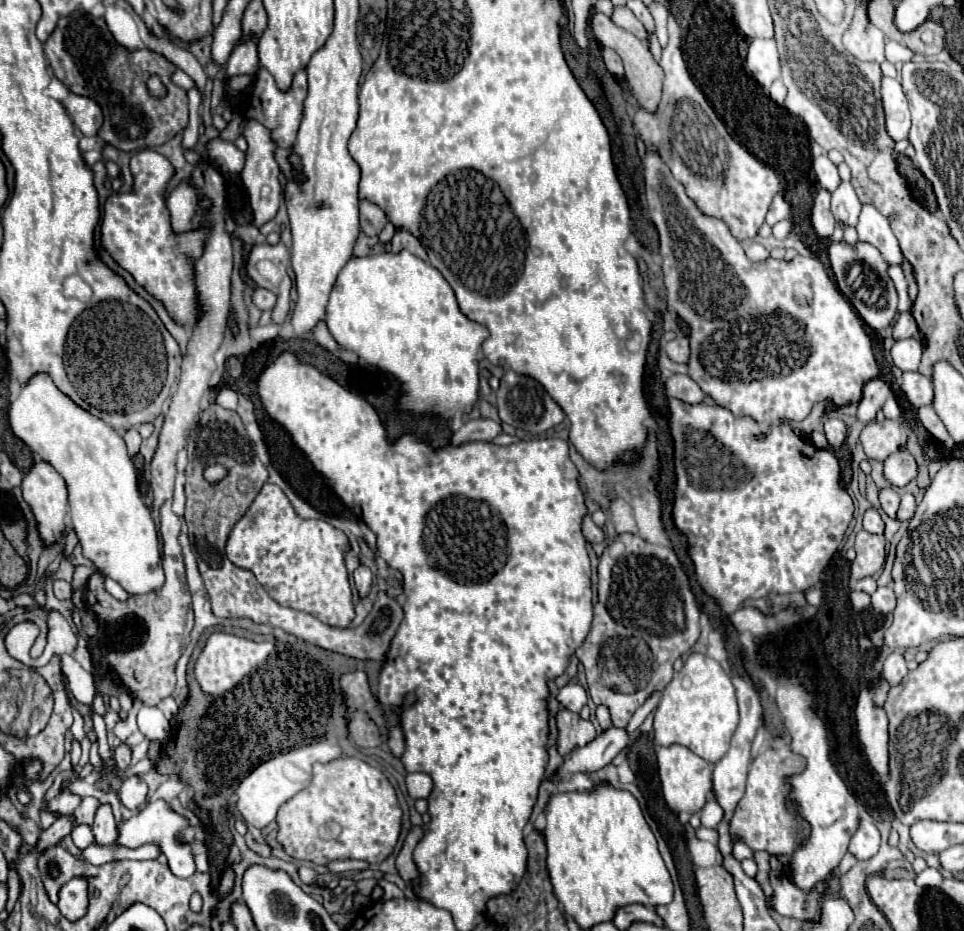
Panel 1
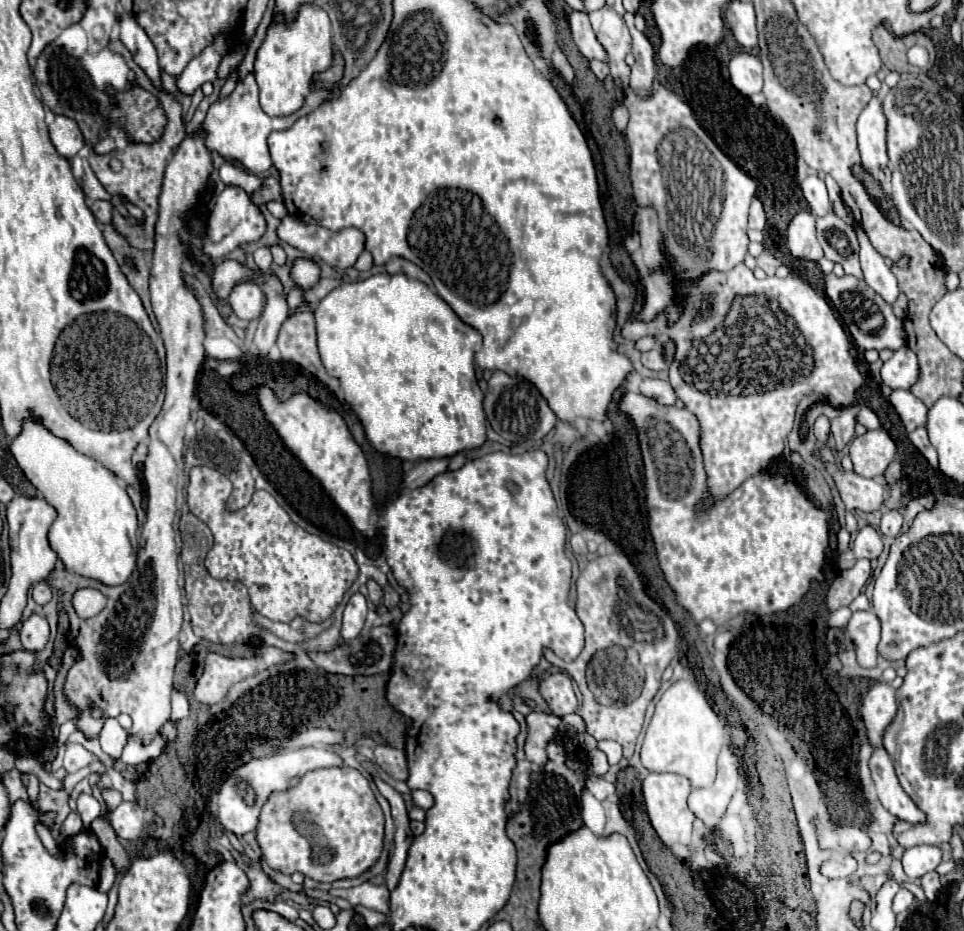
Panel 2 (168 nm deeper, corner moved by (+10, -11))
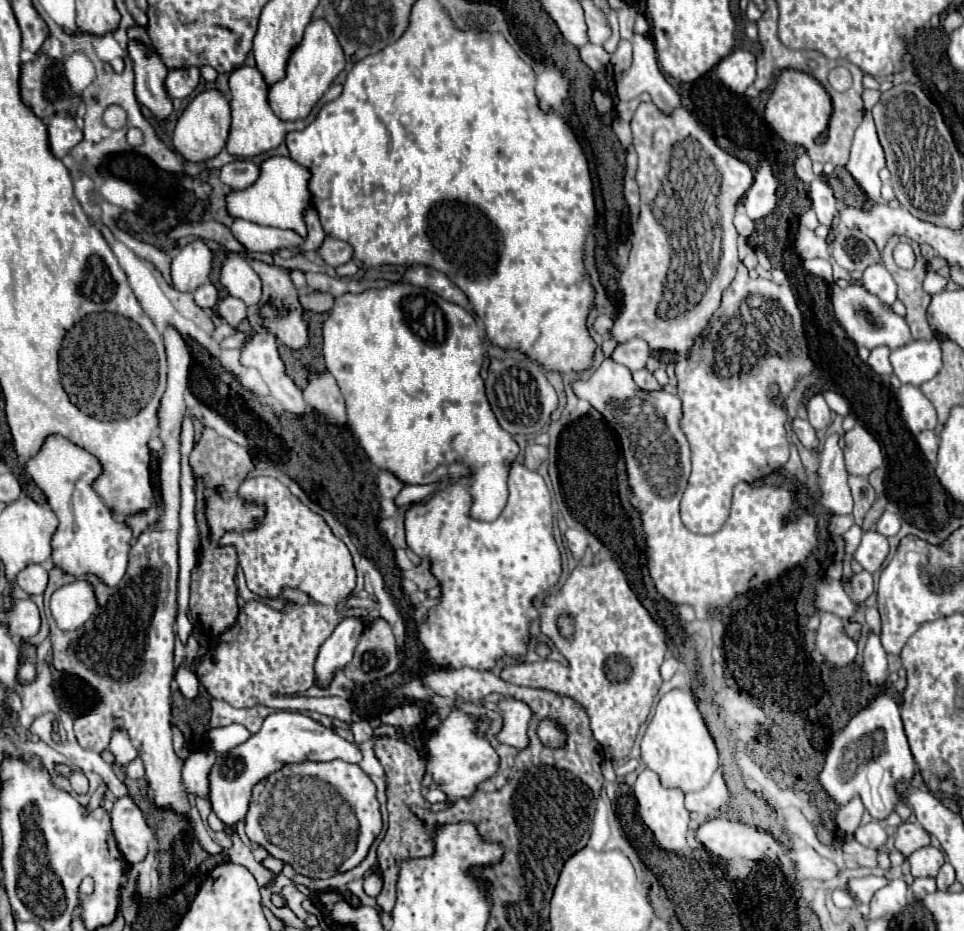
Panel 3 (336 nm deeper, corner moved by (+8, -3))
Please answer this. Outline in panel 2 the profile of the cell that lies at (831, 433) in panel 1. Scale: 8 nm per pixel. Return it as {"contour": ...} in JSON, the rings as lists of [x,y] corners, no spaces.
{"contour":[[[819,416],[813,424],[813,432],[815,432],[815,438],[819,442],[827,442],[829,438],[829,418],[827,416]]]}

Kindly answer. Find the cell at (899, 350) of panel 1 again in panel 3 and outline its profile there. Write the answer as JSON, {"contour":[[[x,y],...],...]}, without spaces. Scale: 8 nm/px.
{"contour":[[[913,340],[907,346],[901,346],[891,352],[893,374],[901,384],[921,386],[931,380],[941,368],[941,348],[937,340]]]}

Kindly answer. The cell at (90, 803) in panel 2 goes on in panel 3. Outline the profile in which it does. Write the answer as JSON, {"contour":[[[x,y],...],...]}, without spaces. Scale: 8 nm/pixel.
{"contour":[[[59,766],[57,770],[71,780],[71,786],[73,786],[73,792],[75,792],[75,794],[87,794],[89,782],[87,782],[87,778],[85,778],[83,772],[71,772],[71,770],[65,768],[65,766]]]}

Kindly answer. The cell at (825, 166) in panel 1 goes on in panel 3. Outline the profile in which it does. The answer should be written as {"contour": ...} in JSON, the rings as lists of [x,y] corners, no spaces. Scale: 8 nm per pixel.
{"contour":[[[815,178],[811,182],[811,208],[817,212],[821,224],[829,224],[835,216],[835,196],[825,178]]]}

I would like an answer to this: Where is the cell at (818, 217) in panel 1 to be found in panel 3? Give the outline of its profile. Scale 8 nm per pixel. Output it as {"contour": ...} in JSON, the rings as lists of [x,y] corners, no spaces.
{"contour":[[[799,226],[799,230],[795,232],[795,248],[801,258],[831,258],[827,240],[819,238],[805,226]]]}

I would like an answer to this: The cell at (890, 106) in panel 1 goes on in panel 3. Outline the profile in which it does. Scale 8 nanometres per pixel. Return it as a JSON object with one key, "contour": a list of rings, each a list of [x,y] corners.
{"contour":[[[867,110],[863,122],[855,130],[847,170],[873,202],[881,202],[881,180],[879,180],[881,168],[885,168],[885,152],[877,136],[873,116]]]}

